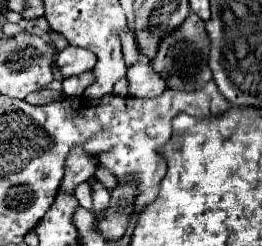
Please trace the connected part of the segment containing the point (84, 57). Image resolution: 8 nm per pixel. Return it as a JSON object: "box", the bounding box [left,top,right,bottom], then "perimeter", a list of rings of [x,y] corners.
{"box":[57,46,95,78],"perimeter":[[[67,46],[65,50],[61,50],[57,54],[57,68],[59,72],[63,74],[63,78],[69,78],[69,76],[77,76],[77,74],[83,74],[87,70],[93,70],[95,66],[95,58],[93,52],[85,50],[85,48],[77,48],[77,46]]]}

